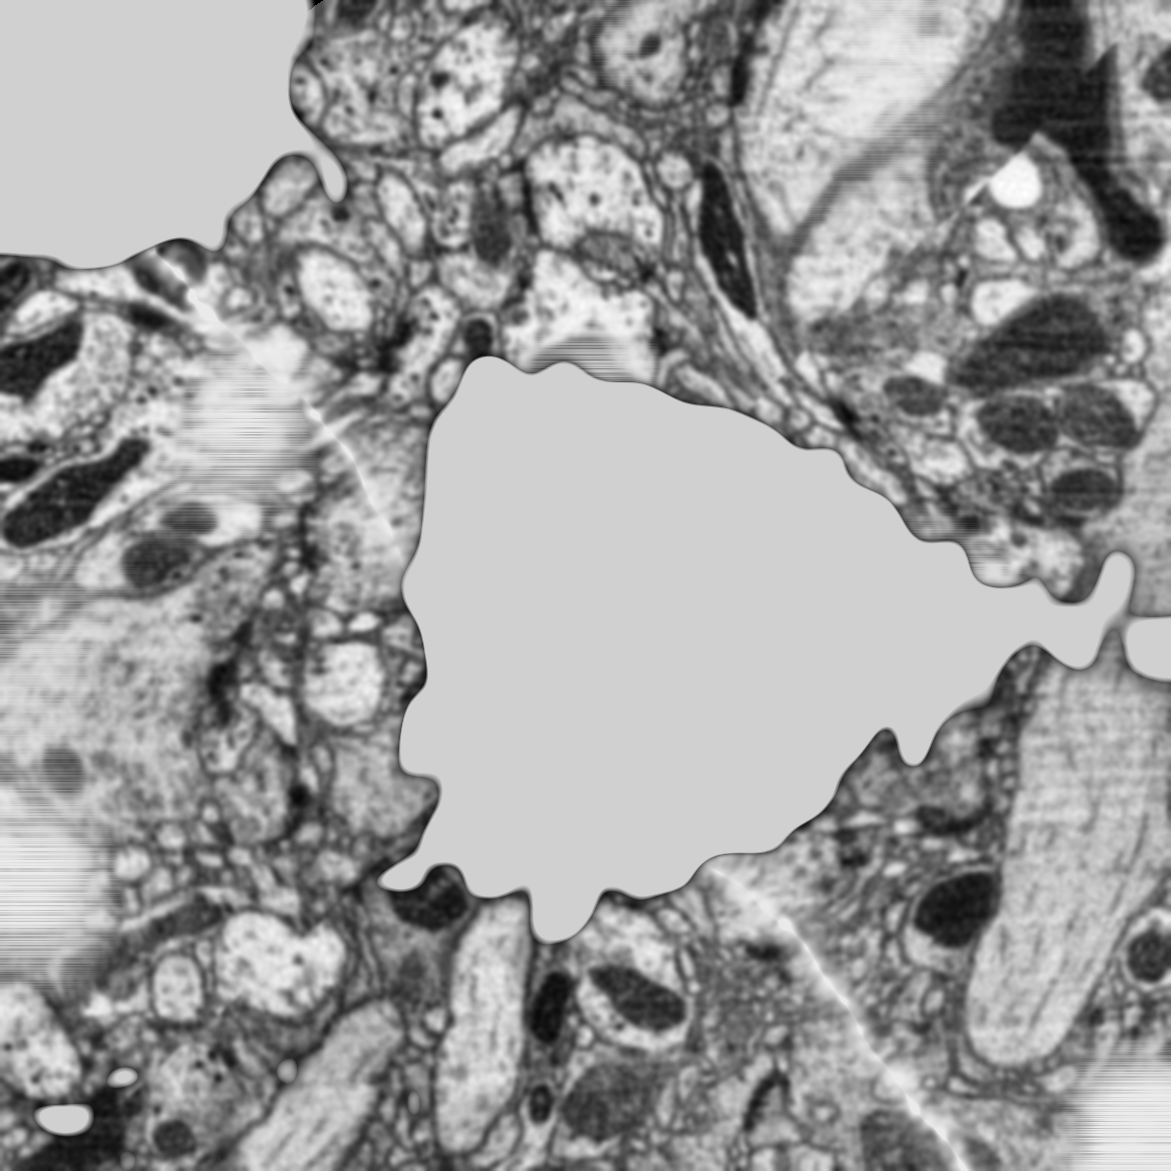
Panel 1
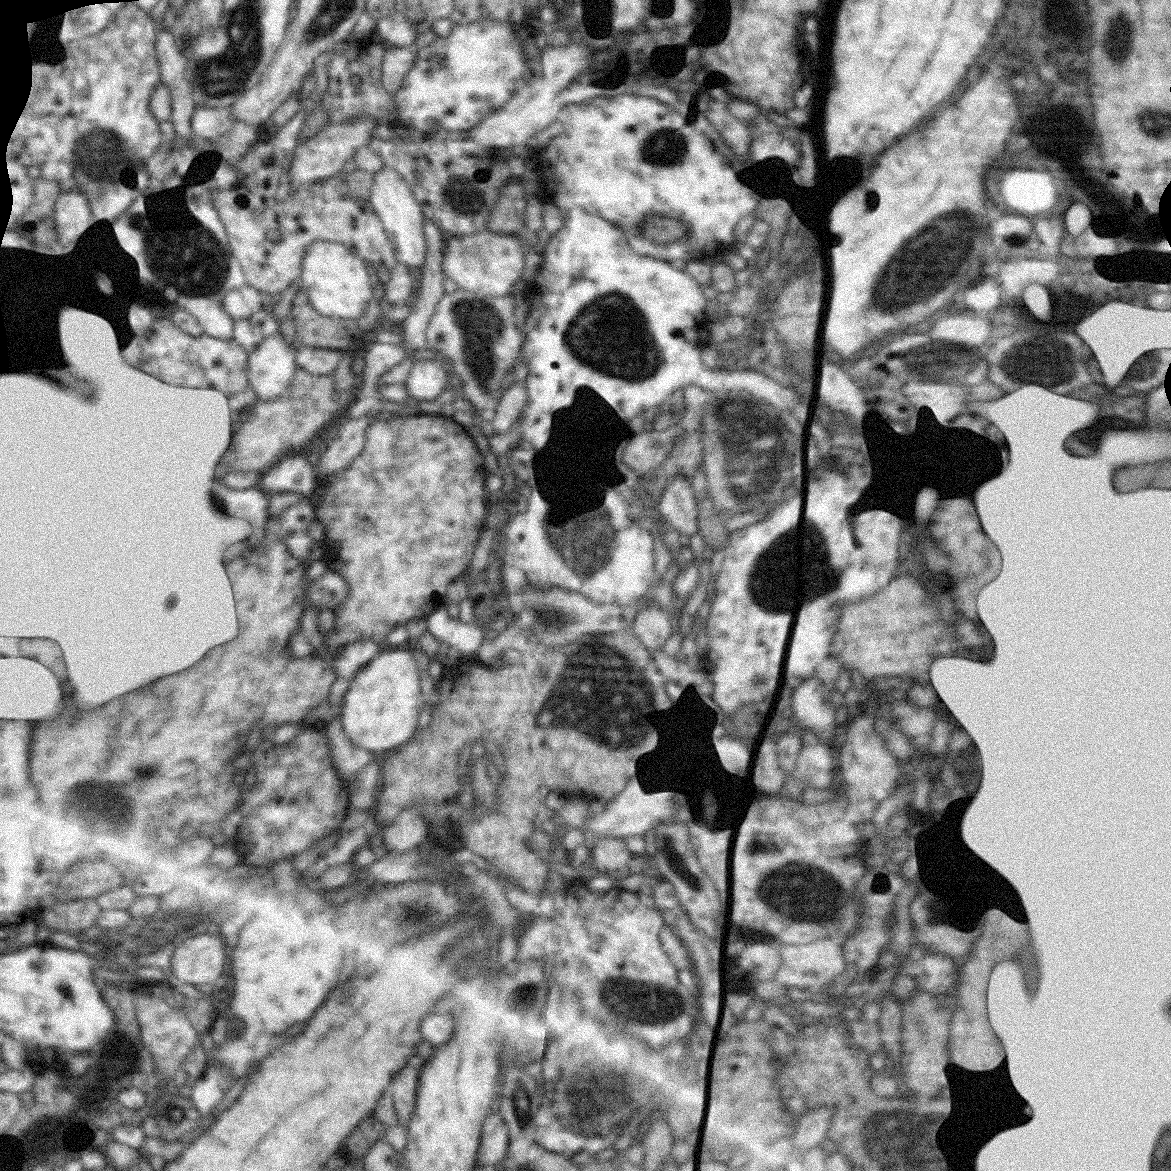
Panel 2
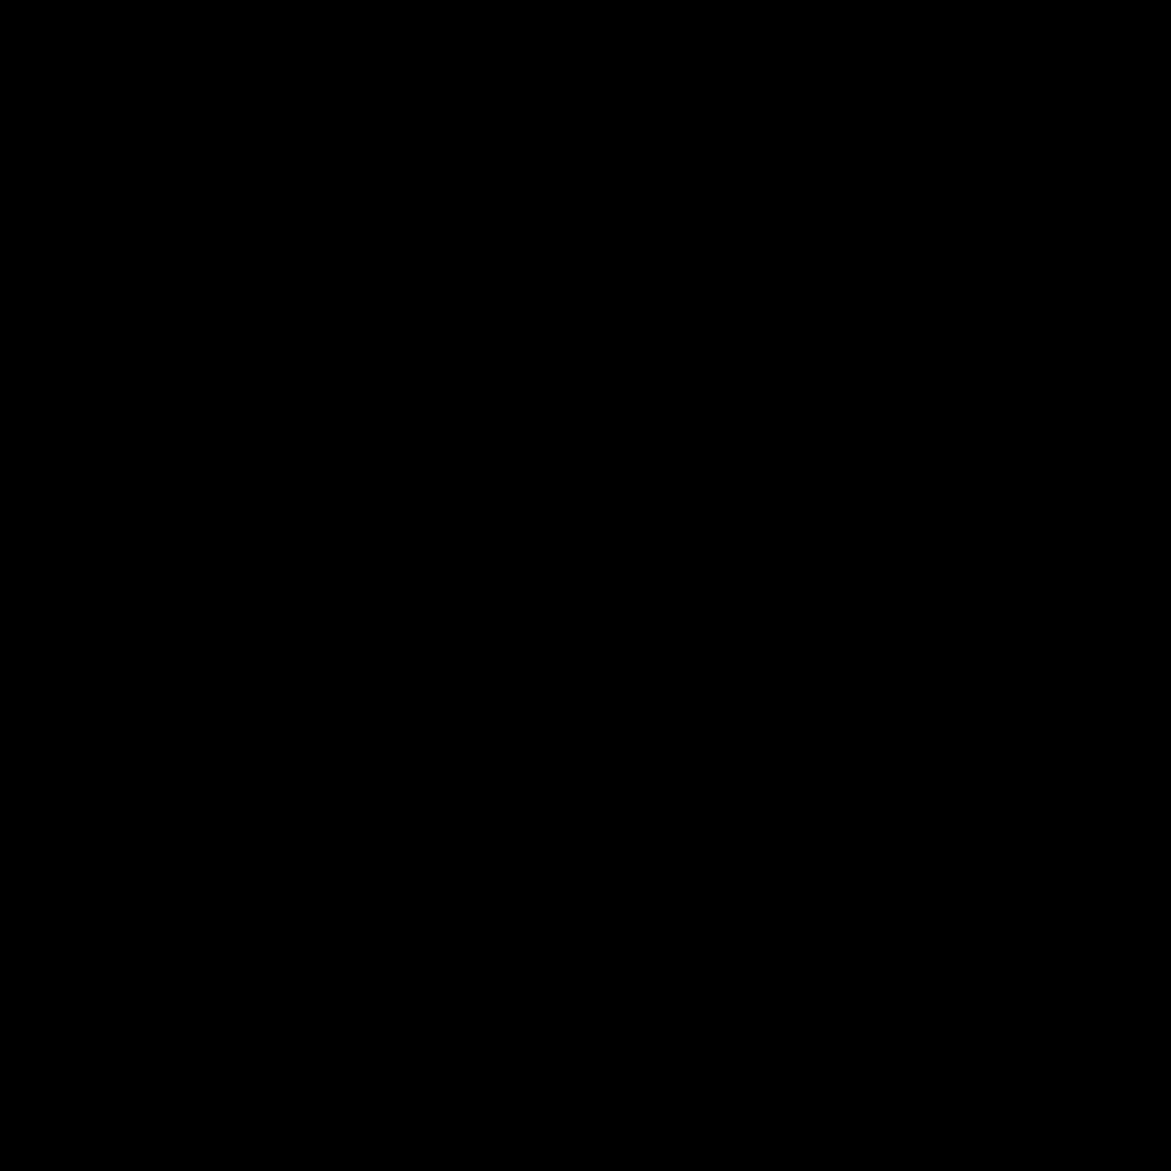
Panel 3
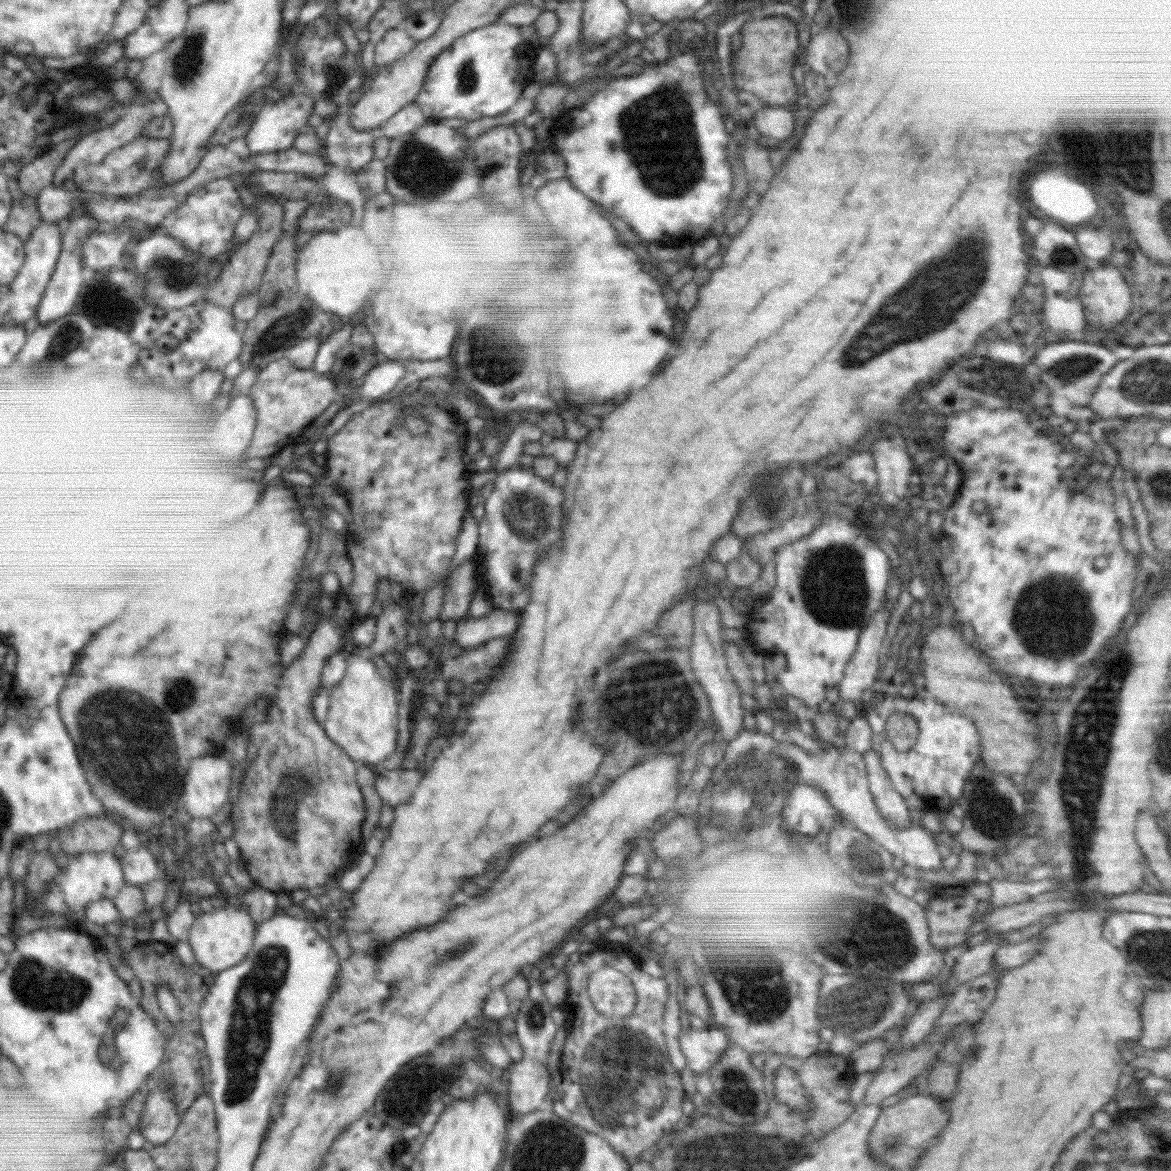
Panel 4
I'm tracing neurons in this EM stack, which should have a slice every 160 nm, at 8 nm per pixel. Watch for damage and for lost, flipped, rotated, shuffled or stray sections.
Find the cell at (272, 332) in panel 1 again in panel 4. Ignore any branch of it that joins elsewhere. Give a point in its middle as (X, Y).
(231, 432)

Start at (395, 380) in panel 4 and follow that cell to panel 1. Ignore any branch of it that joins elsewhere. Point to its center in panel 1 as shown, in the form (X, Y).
(447, 382)

